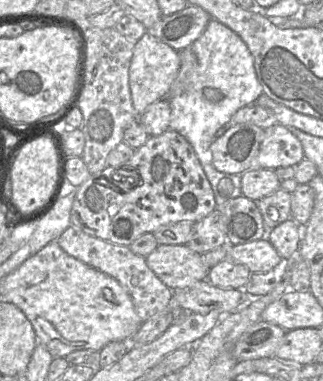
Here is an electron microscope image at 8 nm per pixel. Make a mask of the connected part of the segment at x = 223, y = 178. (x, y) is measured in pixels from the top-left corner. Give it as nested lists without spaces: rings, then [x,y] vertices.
[[[211,19],[191,47],[198,60],[196,83],[185,93],[169,99],[171,107],[169,129],[185,137],[193,147],[219,205],[242,196],[242,174],[218,171],[212,162],[210,146],[216,138],[216,132],[227,124],[239,109],[256,103],[264,94],[264,90],[258,81],[254,58],[249,48],[241,37],[226,25]]]

